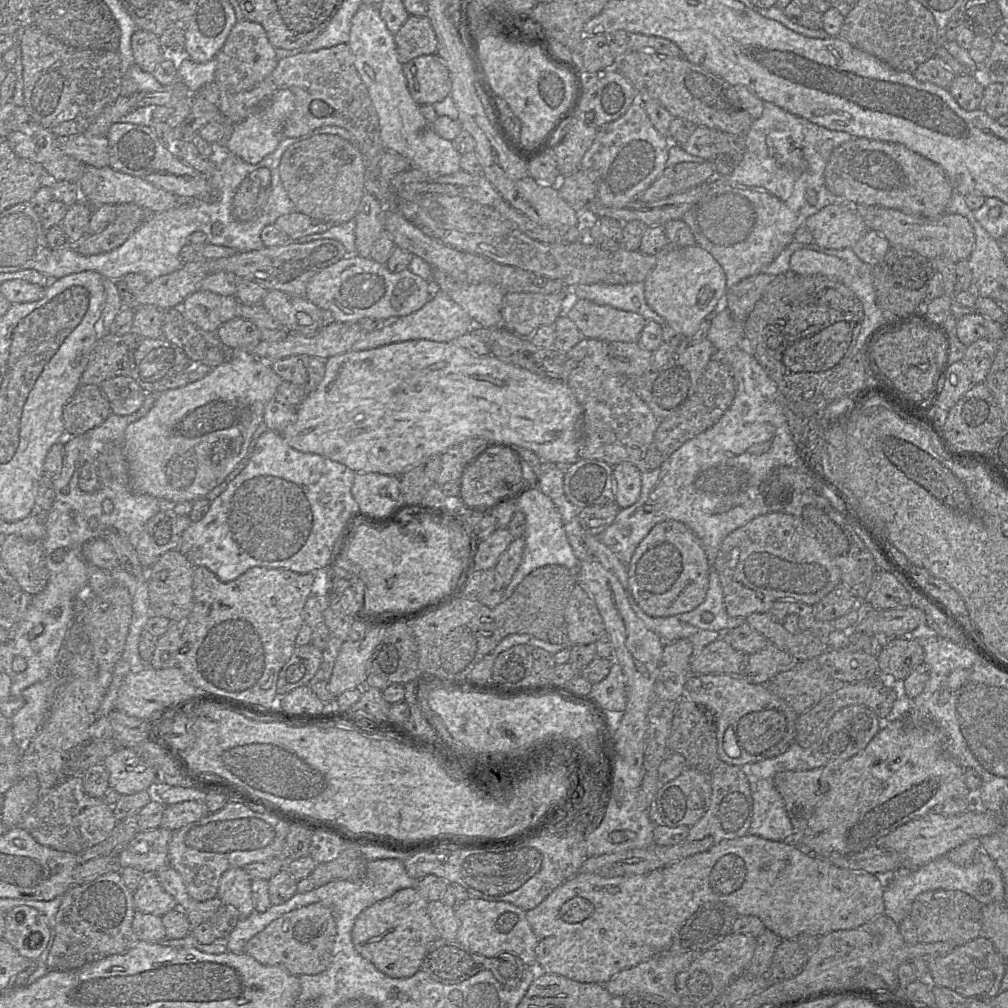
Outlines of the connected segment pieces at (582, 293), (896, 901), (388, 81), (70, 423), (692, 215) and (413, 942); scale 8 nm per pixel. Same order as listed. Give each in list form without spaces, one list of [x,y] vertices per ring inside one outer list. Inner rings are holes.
[[[644,282],[630,284],[580,284],[567,287],[573,299],[585,299],[600,305],[609,305],[623,311],[638,313],[646,321],[655,321],[663,327],[666,320],[652,310],[644,296]]]
[[[983,849],[976,854],[974,862],[967,867],[959,866],[950,861],[947,856],[943,856],[916,870],[898,870],[894,872],[892,879],[889,881],[887,887],[884,888],[883,901],[885,906],[884,914],[898,925],[903,919],[910,915],[915,899],[920,894],[928,891],[961,891],[973,897],[981,905],[1006,901],[1001,872],[995,862]],[[983,881],[988,881],[992,885],[991,891],[987,895],[979,893],[979,886]]]
[[[363,2],[352,18],[348,45],[354,55],[354,65],[373,102],[381,128],[381,140],[386,151],[406,157],[412,169],[430,176],[440,176],[461,170],[461,154],[450,140],[435,133],[411,97],[403,64],[398,59],[394,35],[387,28],[377,4]]]
[[[80,385],[63,408],[66,437],[79,436],[102,424],[112,414],[98,385]]]
[[[764,102],[762,115],[753,121],[745,134],[742,160],[731,174],[715,175],[707,181],[705,194],[681,219],[690,227],[696,245],[709,252],[722,267],[726,275],[726,291],[741,280],[762,273],[762,269],[793,242],[795,231],[809,216],[825,206],[842,202],[827,189],[824,171],[832,151],[851,139],[853,137],[847,132],[829,130],[771,102]],[[808,190],[817,193],[814,205],[806,200]]]
[[[411,887],[401,889],[367,907],[358,915],[353,926],[352,940],[356,951],[389,977],[411,977],[421,969],[429,945],[440,937],[431,921],[428,904],[429,901],[423,898],[415,887]]]

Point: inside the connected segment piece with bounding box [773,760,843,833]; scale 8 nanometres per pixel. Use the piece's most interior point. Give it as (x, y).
(802, 791)

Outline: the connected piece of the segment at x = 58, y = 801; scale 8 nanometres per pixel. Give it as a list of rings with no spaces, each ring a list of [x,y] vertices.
[[[69,774],[42,794],[24,816],[19,827],[25,829],[43,846],[78,854],[105,841],[117,822],[113,806],[108,805],[102,798],[89,796],[84,791],[81,774]]]

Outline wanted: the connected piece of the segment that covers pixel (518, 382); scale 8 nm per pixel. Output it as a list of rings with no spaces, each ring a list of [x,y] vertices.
[[[418,339],[391,343],[368,350],[349,350],[328,358],[322,381],[297,406],[296,421],[281,432],[281,435],[292,448],[304,453],[314,453],[329,458],[344,464],[355,473],[372,472],[400,476],[431,455],[442,455],[451,446],[461,445],[470,438],[484,438],[491,444],[506,445],[515,449],[528,449],[536,454],[542,462],[551,462],[567,467],[580,460],[582,414],[581,405],[564,381],[542,377],[516,365],[504,363],[493,355],[477,357],[454,341],[437,342]]]

